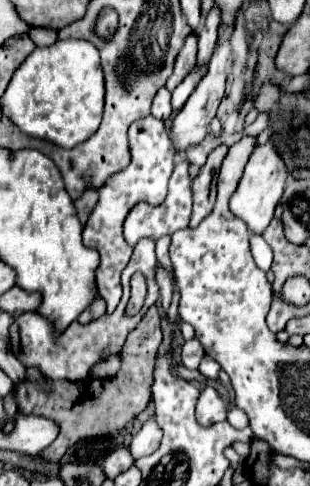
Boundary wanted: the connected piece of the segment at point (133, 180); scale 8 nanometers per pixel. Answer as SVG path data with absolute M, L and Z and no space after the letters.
M148 115L132 123L128 137L130 137L132 161L124 171L120 171L118 175L112 175L112 179L108 179L106 185L98 191L100 193L98 205L94 207L82 233L84 245L100 253L100 265L96 269L96 289L98 289L98 295L108 305L108 313L114 311L114 307L118 305L122 297L120 273L128 265L132 255L132 247L122 237L124 219L130 213L130 209L140 201L150 205L160 205L166 199L168 177L170 177L170 171L174 169L174 151L170 149L170 137L160 119Z

